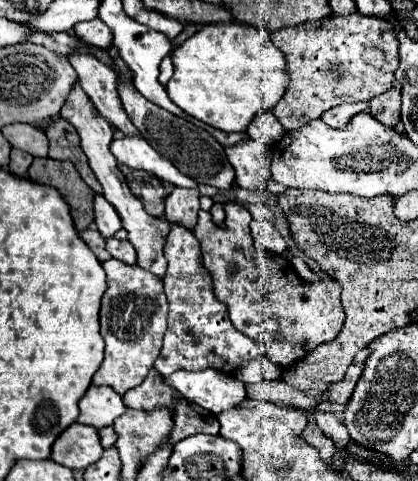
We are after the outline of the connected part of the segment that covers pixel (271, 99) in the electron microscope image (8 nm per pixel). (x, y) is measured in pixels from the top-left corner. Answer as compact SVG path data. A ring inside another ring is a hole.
M210 23L196 31L190 39L186 39L180 47L172 51L172 65L174 75L166 85L168 97L188 115L212 125L224 133L240 133L248 129L252 119L262 109L272 109L284 95L288 85L288 75L284 71L284 55L274 43L270 41L270 33L240 25L240 23Z

